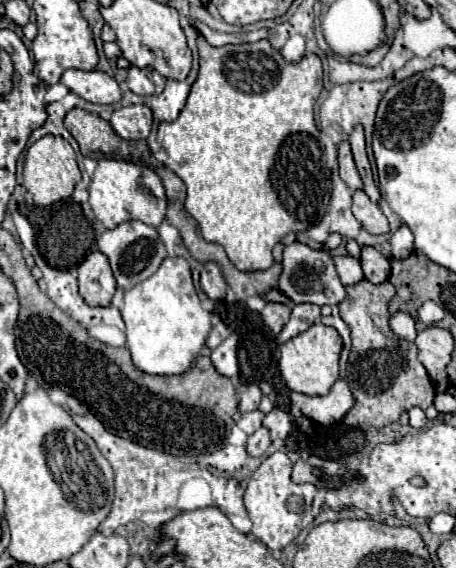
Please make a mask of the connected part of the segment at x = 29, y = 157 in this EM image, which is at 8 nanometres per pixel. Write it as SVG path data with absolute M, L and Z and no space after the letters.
M44 136L36 140L26 152L24 164L24 188L32 194L36 206L48 206L56 200L66 200L80 182L80 170L72 146L62 136Z

